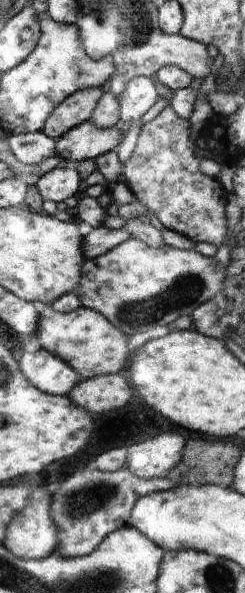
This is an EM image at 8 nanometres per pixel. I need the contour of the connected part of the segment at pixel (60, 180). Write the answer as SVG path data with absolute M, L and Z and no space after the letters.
M75 165L56 168L48 172L38 182L38 189L46 201L62 203L82 189L82 176Z

